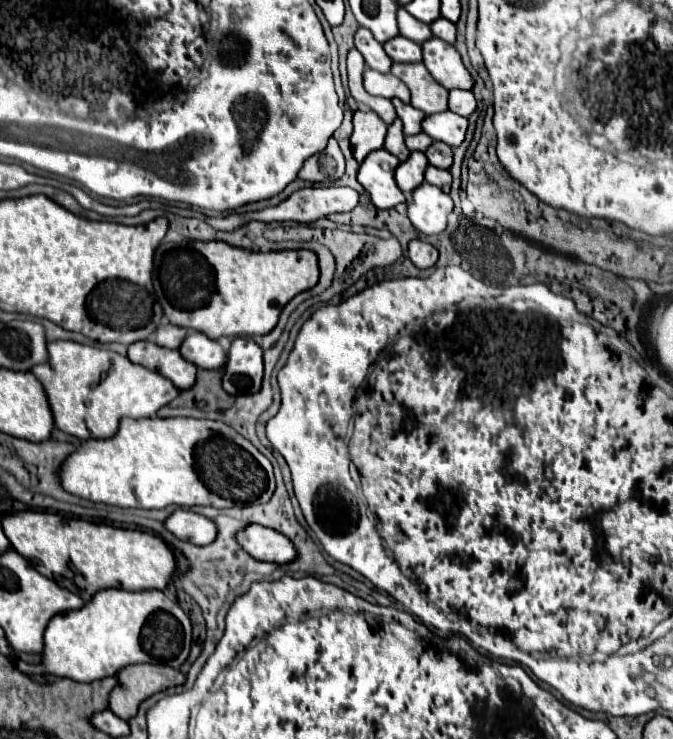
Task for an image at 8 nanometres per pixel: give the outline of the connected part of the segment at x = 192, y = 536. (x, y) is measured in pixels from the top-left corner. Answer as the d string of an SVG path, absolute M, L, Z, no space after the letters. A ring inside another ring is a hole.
M174 510L164 526L180 540L184 542L192 542L198 546L206 546L216 538L216 526L210 518L200 516L192 510Z

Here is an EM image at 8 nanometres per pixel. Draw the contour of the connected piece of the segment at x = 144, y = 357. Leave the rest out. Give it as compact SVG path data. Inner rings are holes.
M140 340L128 346L128 358L134 364L140 364L148 370L156 370L164 378L170 378L170 382L178 390L186 390L196 380L196 366L192 362L186 362L178 350L168 350L162 346L156 346L152 340Z

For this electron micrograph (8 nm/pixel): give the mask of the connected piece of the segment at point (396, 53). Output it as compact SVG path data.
M396 36L388 42L384 42L384 50L394 62L422 62L420 44L408 40L404 36Z

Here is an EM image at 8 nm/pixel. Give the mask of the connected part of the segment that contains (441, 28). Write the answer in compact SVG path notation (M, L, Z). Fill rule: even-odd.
M438 18L436 22L430 24L430 28L432 28L432 34L434 36L442 38L444 42L454 44L454 40L456 40L456 26L452 22L448 22L446 18Z

